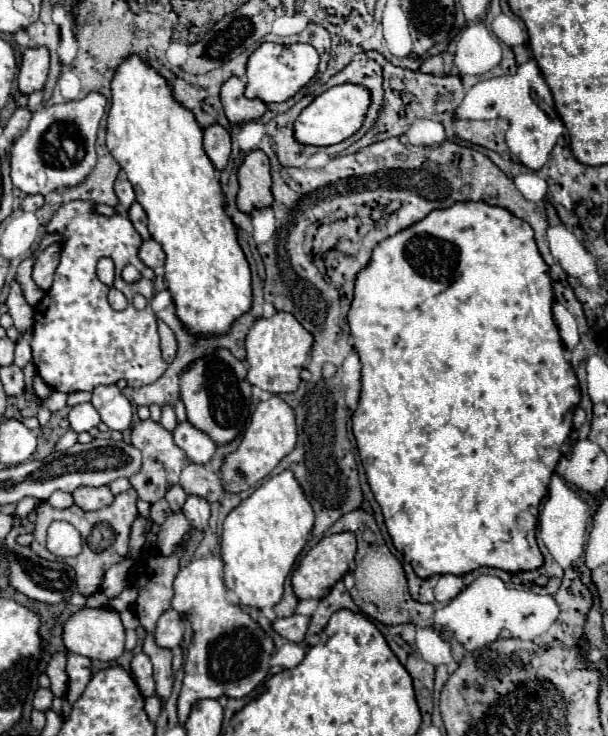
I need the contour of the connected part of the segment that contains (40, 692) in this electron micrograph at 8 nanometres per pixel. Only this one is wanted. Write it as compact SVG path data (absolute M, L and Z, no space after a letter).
M38 688L36 690L36 694L34 694L34 708L36 710L48 710L50 708L50 704L52 704L52 692L48 690L48 688Z

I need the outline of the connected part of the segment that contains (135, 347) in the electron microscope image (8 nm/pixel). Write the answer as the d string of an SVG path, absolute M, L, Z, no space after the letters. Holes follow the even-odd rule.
M74 200L64 204L52 216L46 230L62 232L64 228L66 240L60 254L60 264L56 268L54 284L34 310L32 356L36 370L50 388L66 394L76 390L90 392L98 384L116 384L118 380L126 380L130 388L138 388L154 382L168 368L160 354L156 314L152 314L152 308L136 310L130 302L134 292L144 294L148 300L152 300L154 294L154 272L138 258L142 238L126 216L96 216L92 206L92 202ZM104 256L114 260L114 286L122 290L130 302L122 312L110 308L106 300L108 286L102 284L96 276L96 264ZM126 264L132 264L140 270L142 278L138 284L126 284L122 280L120 272Z

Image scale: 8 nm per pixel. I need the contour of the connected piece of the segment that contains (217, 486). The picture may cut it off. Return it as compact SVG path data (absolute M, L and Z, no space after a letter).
M188 462L180 474L180 486L186 494L196 494L206 498L208 502L218 502L224 496L220 478L204 464Z

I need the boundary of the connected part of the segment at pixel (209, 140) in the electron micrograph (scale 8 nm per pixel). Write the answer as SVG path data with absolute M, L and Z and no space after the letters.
M212 124L204 128L204 150L212 164L222 170L230 156L230 132L222 124Z

